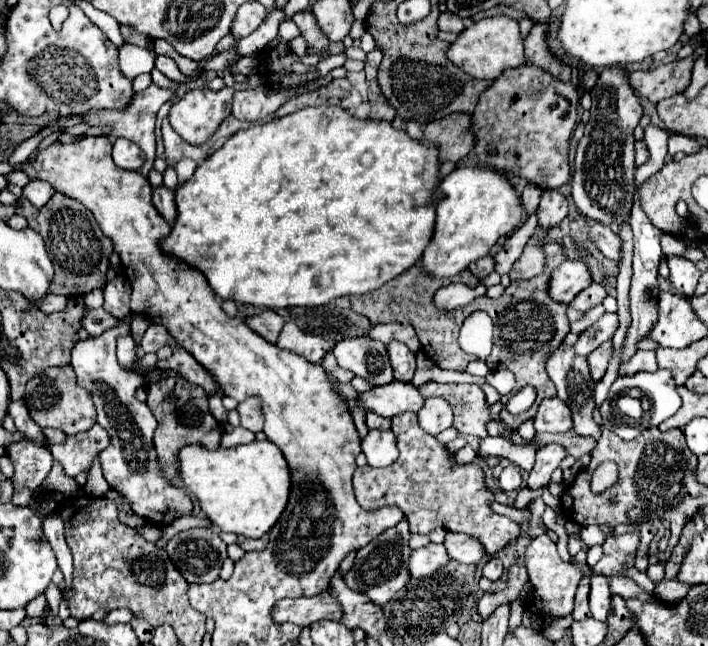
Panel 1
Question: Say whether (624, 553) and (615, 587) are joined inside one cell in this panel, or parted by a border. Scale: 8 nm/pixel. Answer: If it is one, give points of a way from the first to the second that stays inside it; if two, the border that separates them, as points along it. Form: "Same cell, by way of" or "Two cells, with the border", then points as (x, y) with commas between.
Two cells, with the border (611, 579), (614, 576), (630, 578), (647, 593), (653, 595)

